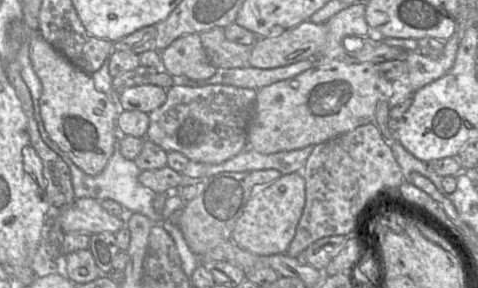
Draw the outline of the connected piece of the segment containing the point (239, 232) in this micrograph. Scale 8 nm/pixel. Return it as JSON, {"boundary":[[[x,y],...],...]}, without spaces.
{"boundary":[[[300,172],[282,175],[276,181],[253,192],[232,231],[232,240],[240,248],[256,255],[285,253],[294,238],[305,205],[305,180]]]}

